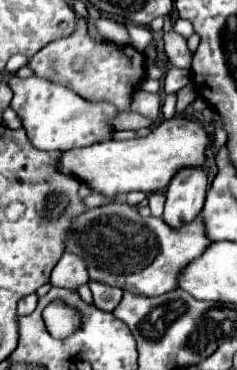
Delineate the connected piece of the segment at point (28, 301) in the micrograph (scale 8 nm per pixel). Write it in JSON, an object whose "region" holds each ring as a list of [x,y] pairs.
{"region":[[[30,294],[26,298],[22,298],[18,302],[18,316],[28,316],[36,310],[36,302],[38,302],[38,296],[36,294]]]}

